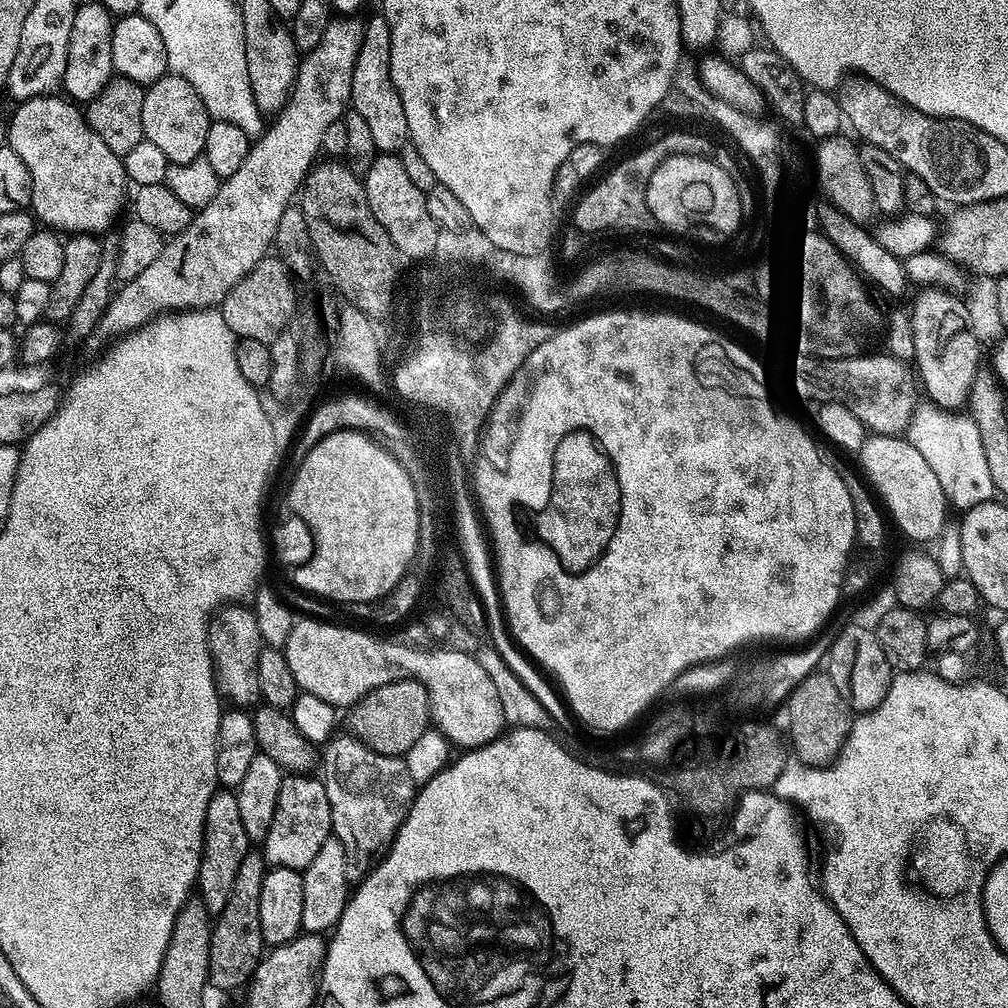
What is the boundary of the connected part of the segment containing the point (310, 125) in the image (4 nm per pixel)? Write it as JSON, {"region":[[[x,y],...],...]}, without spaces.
{"region":[[[344,14],[329,21],[320,44],[303,53],[296,70],[292,93],[288,95],[284,109],[273,119],[276,120],[273,124],[271,121],[265,127],[264,135],[249,147],[246,162],[242,162],[242,166],[238,166],[234,174],[221,179],[218,194],[214,194],[207,206],[193,215],[186,230],[165,243],[162,254],[154,258],[151,266],[146,266],[146,270],[142,270],[138,278],[125,280],[115,289],[112,301],[95,330],[97,337],[118,338],[125,332],[140,328],[149,320],[155,320],[165,310],[195,310],[219,306],[223,304],[226,294],[234,290],[236,283],[247,272],[254,270],[254,266],[263,256],[269,255],[271,248],[268,247],[274,244],[283,212],[293,203],[294,197],[301,191],[304,180],[321,155],[320,143],[322,134],[326,134],[326,126],[341,119],[349,111],[354,62],[358,62],[358,49],[362,47],[364,37],[365,21],[359,20],[360,18],[356,14]]]}

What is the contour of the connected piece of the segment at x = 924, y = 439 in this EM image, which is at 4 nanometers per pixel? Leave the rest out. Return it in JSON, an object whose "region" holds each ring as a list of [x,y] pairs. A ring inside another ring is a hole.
{"region":[[[924,402],[912,415],[910,425],[913,446],[926,462],[930,462],[930,470],[938,474],[945,501],[953,509],[959,510],[987,504],[997,495],[994,478],[990,476],[990,465],[986,462],[986,450],[982,450],[982,434],[978,434],[975,419],[964,414],[960,410],[949,410]]]}

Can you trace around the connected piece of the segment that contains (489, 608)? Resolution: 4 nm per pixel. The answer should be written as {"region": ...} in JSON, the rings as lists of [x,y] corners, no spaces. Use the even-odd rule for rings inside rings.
{"region":[[[460,500],[460,504],[450,504],[450,512],[460,512],[460,533],[455,535],[455,539],[458,541],[458,549],[464,557],[469,577],[479,596],[481,606],[484,608],[486,632],[488,636],[492,635],[490,644],[498,650],[498,654],[502,654],[506,666],[510,666],[510,670],[514,670],[514,674],[518,674],[518,678],[528,687],[530,694],[534,694],[534,698],[538,698],[538,702],[542,702],[542,706],[546,706],[546,710],[552,715],[553,725],[560,726],[560,724],[566,723],[567,720],[570,720],[570,712],[562,699],[561,693],[551,683],[548,685],[544,681],[545,673],[521,651],[516,641],[513,640],[512,633],[508,630],[504,606],[500,603],[500,589],[496,583],[494,557],[490,551],[490,540],[486,535],[485,525],[478,515],[477,505],[474,500]]]}

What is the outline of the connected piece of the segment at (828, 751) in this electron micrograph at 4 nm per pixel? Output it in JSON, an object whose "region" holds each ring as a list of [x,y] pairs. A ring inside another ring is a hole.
{"region":[[[809,671],[808,677],[802,681],[786,699],[788,706],[788,730],[790,748],[795,759],[801,764],[814,768],[822,768],[832,763],[852,729],[854,719],[853,709],[848,703],[848,697],[841,692],[840,687],[832,680],[827,671]]]}

